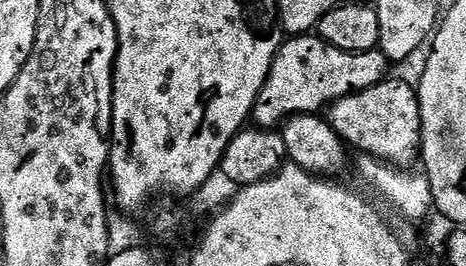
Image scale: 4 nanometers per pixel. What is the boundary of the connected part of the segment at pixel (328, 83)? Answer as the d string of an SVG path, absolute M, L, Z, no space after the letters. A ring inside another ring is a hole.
M317 33L296 35L285 41L287 43L283 42L279 46L276 57L272 61L272 69L256 97L252 119L257 126L274 129L285 123L291 115L312 115L321 112L323 109L329 108L331 103L344 98L345 95L368 89L379 83L381 79L387 78L388 60L381 50L345 51L336 49L336 45L325 43L321 35Z

